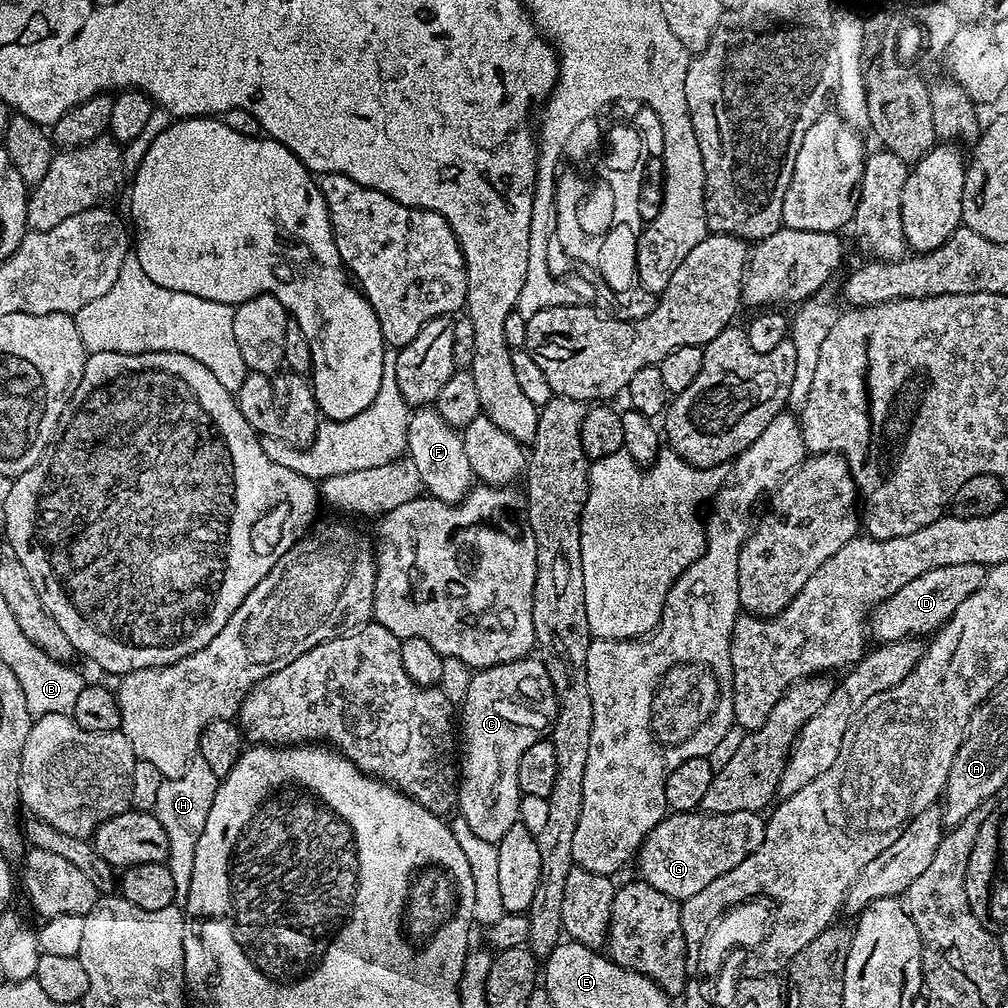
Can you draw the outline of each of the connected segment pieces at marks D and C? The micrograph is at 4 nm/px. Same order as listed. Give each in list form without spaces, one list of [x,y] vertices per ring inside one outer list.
[[[962,562],[962,566],[938,566],[918,574],[914,582],[906,582],[898,594],[892,594],[884,603],[872,609],[870,617],[870,636],[873,641],[893,644],[896,640],[924,638],[944,627],[945,622],[982,586],[986,568],[983,564]]]
[[[525,658],[473,671],[470,690],[466,690],[466,698],[458,708],[458,736],[462,741],[462,755],[458,760],[458,816],[478,838],[497,845],[502,834],[519,821],[522,793],[518,786],[518,762],[522,762],[522,754],[530,750],[534,742],[551,733],[555,720],[554,686],[540,659]]]

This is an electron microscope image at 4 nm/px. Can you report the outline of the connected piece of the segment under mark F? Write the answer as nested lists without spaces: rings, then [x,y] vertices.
[[[420,406],[408,418],[407,459],[418,466],[423,491],[447,504],[459,504],[474,484],[470,461],[466,459],[464,437],[436,413],[435,407]]]

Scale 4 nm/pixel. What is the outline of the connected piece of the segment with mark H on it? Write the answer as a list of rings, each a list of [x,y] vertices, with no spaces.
[[[198,754],[188,763],[186,774],[173,780],[165,780],[162,790],[158,790],[158,802],[154,815],[166,830],[168,839],[168,859],[170,874],[174,874],[176,904],[183,906],[190,894],[190,874],[194,874],[194,848],[206,826],[206,814],[210,814],[210,802],[214,802],[218,777],[210,770],[208,763]]]

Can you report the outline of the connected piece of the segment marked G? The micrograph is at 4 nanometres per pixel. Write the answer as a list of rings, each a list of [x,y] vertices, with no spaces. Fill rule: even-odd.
[[[695,810],[665,816],[640,845],[639,875],[654,890],[683,902],[722,874],[734,870],[742,858],[754,854],[764,841],[765,817],[759,812],[722,814]]]

